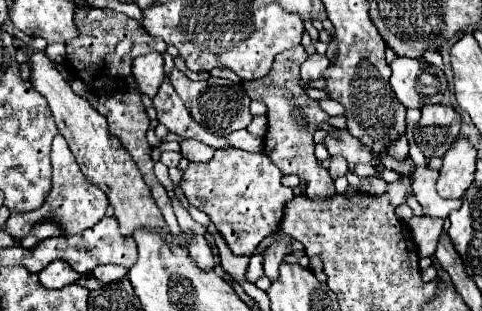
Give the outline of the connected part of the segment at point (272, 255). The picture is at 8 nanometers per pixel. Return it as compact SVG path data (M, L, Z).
M277 230L277 232L281 234L281 238L275 240L275 242L271 242L271 244L265 248L265 252L263 252L263 268L265 268L265 274L269 276L269 280L277 278L277 270L279 270L281 260L283 260L287 254L293 252L289 236L283 234L281 230Z

